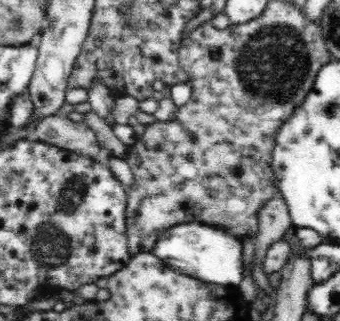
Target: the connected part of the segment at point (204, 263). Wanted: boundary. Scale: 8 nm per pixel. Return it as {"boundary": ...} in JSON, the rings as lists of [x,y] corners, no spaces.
{"boundary":[[[184,223],[162,231],[151,253],[165,266],[207,284],[239,287],[243,278],[243,246],[236,235],[204,223]]]}

